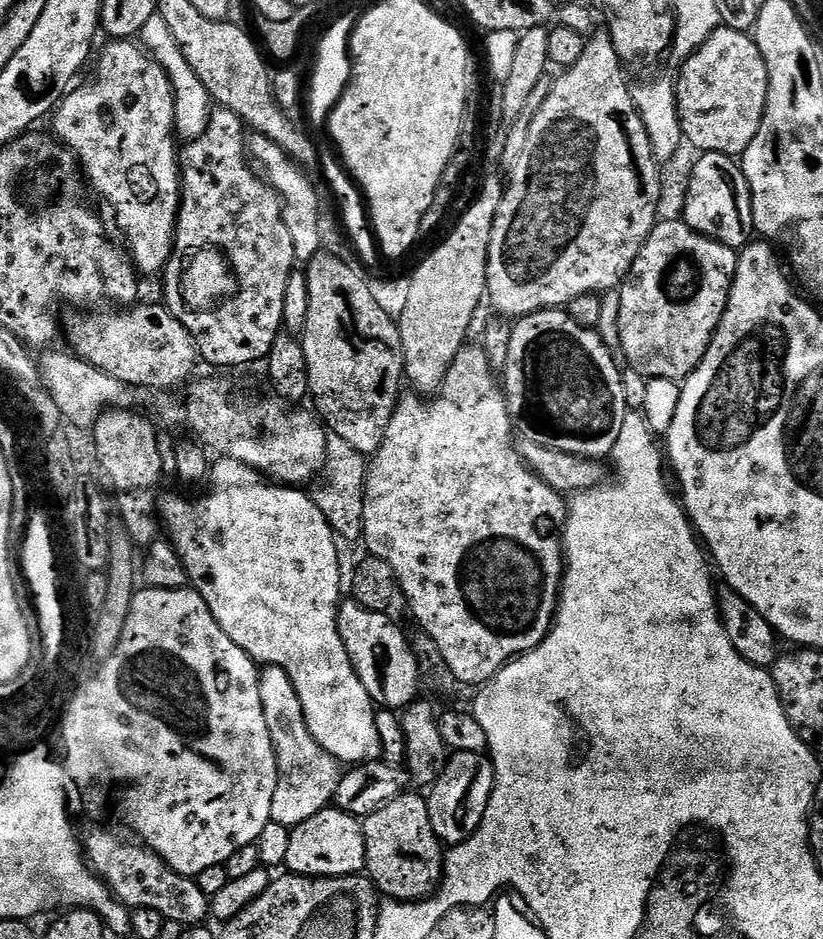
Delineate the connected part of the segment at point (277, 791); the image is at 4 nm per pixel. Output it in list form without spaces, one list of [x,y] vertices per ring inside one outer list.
[[[273,664],[261,667],[259,673],[262,710],[266,714],[272,745],[276,748],[276,785],[270,794],[268,819],[271,823],[291,830],[329,807],[330,797],[340,784],[342,765],[329,756],[322,746],[318,746],[310,734],[300,699],[287,674]]]

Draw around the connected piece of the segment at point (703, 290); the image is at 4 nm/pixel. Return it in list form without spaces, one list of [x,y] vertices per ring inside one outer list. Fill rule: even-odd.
[[[661,219],[653,228],[644,247],[636,256],[632,270],[626,277],[626,283],[619,289],[620,329],[619,351],[644,375],[644,378],[675,377],[680,364],[683,371],[690,373],[702,362],[712,341],[716,327],[728,305],[728,291],[732,288],[732,275],[736,272],[737,249],[728,248],[708,236],[692,231],[687,224],[676,220]]]

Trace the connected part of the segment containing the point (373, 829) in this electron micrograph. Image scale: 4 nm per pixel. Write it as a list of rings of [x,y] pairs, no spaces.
[[[399,795],[395,800],[382,805],[368,816],[363,817],[364,830],[364,867],[369,881],[376,883],[376,888],[392,902],[420,902],[428,891],[433,891],[432,883],[442,868],[442,845],[432,832],[432,823],[428,821],[428,805],[425,797]]]

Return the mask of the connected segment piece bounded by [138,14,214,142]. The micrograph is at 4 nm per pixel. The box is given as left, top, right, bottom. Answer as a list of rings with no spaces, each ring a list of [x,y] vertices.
[[[159,14],[152,16],[150,22],[142,26],[138,37],[139,43],[145,52],[153,60],[160,63],[160,69],[168,76],[172,84],[172,93],[174,94],[174,118],[176,119],[176,135],[181,141],[187,142],[202,138],[206,130],[209,118],[214,111],[214,101],[212,95],[202,86],[202,79],[195,74],[193,66],[186,60],[182,47],[171,34],[166,20]]]

